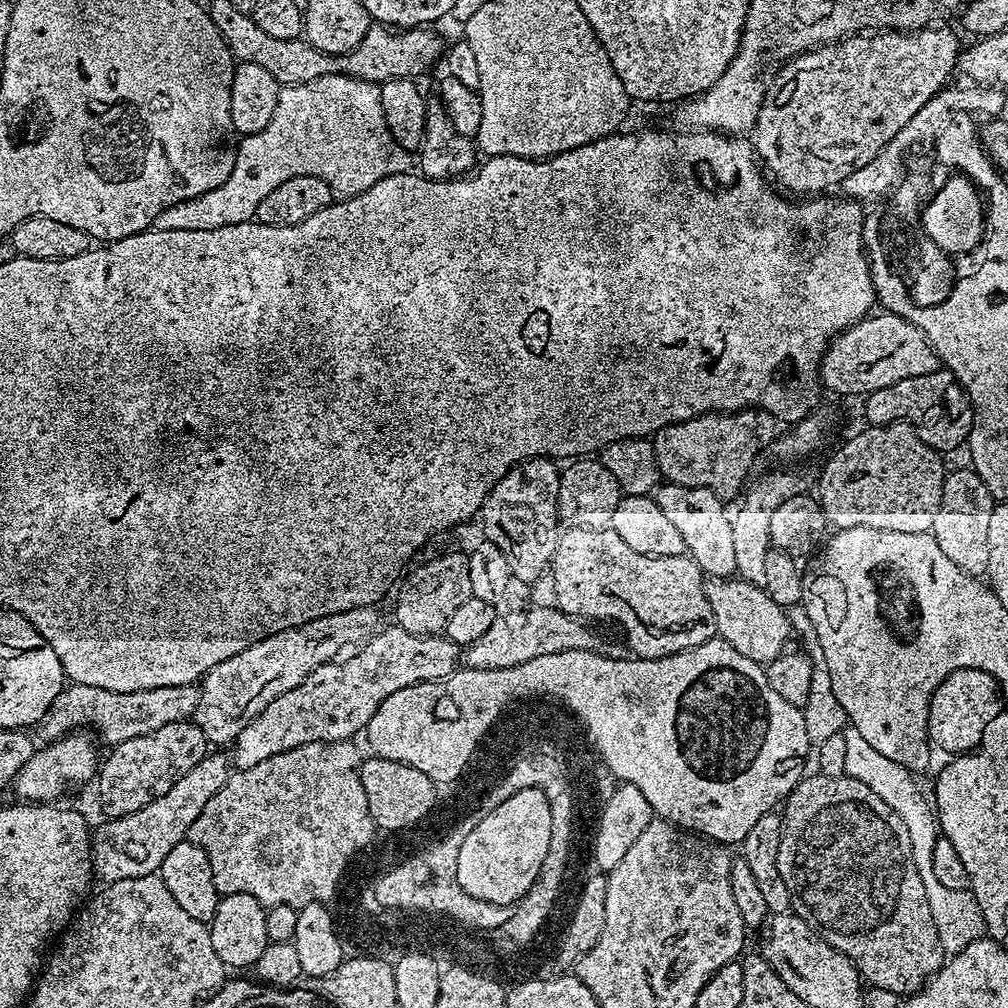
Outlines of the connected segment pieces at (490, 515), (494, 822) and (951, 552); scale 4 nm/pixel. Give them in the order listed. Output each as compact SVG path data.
M551 459L524 460L512 467L486 494L478 513L483 539L490 541L506 558L513 581L532 584L549 571L558 535L556 495L560 474Z
M522 789L490 810L458 850L456 877L466 894L487 904L515 905L524 896L550 848L551 806L539 789Z
M971 467L949 471L942 486L942 502L934 518L932 536L942 546L942 554L950 558L958 570L977 578L987 577L990 566L990 514L994 501L986 482Z

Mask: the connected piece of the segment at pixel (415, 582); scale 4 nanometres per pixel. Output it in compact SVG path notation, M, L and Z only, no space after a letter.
M463 551L444 552L441 556L418 565L412 573L410 572L394 588L395 627L419 636L435 636L443 633L446 622L450 622L454 610L458 610L458 606L462 606L462 602L466 602L472 595L467 555Z

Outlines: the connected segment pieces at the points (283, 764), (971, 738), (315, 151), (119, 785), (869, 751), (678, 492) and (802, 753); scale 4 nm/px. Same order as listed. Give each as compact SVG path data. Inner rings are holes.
M339 740L338 742L310 742L306 746L294 746L282 754L274 754L274 758L266 758L266 762L258 762L258 766L241 768L229 775L228 781L202 806L202 814L194 818L194 826L190 826L187 839L193 844L202 846L210 858L210 874L214 874L214 886L221 896L230 894L250 894L250 898L258 898L265 909L274 906L290 906L297 910L319 899L325 902L330 901L328 892L332 890L333 880L340 871L341 864L344 864L345 857L353 849L360 847L368 840L372 819L369 814L369 807L366 806L366 790L362 790L362 778L360 777L360 762L362 753L355 748L352 740Z
M956 668L931 696L927 714L929 743L950 756L963 755L978 748L985 730L1003 711L1004 705L1000 699L999 684L992 675L973 668Z
M319 76L314 82L290 84L281 87L278 94L278 106L274 106L274 116L262 130L243 137L236 146L234 170L230 170L230 178L222 182L214 190L206 194L198 194L198 198L190 198L186 202L178 202L158 218L154 218L152 228L158 230L218 230L218 226L241 224L253 219L258 210L258 202L274 190L274 186L282 186L286 178L313 176L321 180L333 197L348 200L352 196L362 194L362 190L370 190L374 182L382 178L390 178L399 172L407 172L413 167L414 156L409 149L398 146L386 126L386 118L382 118L382 94L379 84L371 84L369 80L360 80L357 76Z
M191 719L170 722L150 734L138 734L138 738L130 738L130 742L115 745L105 760L103 757L94 780L103 815L111 818L134 814L134 810L142 810L142 806L154 802L154 798L162 798L209 748L208 739Z
M850 726L843 731L846 738L846 770L845 776L870 786L902 822L906 822L906 830L910 830L910 846L914 850L914 866L918 866L918 874L926 886L926 894L930 898L930 910L934 918L934 926L938 926L938 934L941 938L952 936L950 948L953 953L964 952L970 942L981 939L985 935L984 919L978 902L973 898L971 891L959 892L958 890L946 890L942 882L934 876L934 842L942 838L940 825L934 811L934 804L931 799L924 797L922 789L916 785L917 777L902 767L898 762L886 758L886 754L878 754L858 730Z
M667 482L657 483L654 489L654 499L658 510L666 514L666 518L678 534L682 534L682 542L687 555L700 567L701 573L708 578L732 578L737 575L736 563L734 562L734 534L732 533L732 522L729 513L724 513L725 501L715 496L705 488L691 488L681 484L669 484Z
M713 638L702 642L702 646L694 646L685 652L679 652L673 656L663 656L653 660L641 660L639 658L627 658L628 660L615 660L612 656L600 656L599 651L583 652L582 650L566 650L558 654L542 654L538 658L530 658L530 662L522 662L513 668L491 668L490 670L478 670L477 668L457 667L445 680L434 682L422 682L414 686L406 686L406 690L398 690L374 710L374 718L370 718L366 729L368 744L371 751L377 756L402 762L406 766L414 766L414 770L433 772L437 779L446 782L454 779L456 772L460 772L460 764L464 764L464 756L472 752L472 744L476 744L476 736L488 728L492 716L503 714L506 707L515 705L517 702L528 702L533 698L547 698L550 694L556 695L559 700L569 700L572 708L576 708L585 715L589 727L588 732L594 733L594 738L602 742L605 756L610 757L612 770L619 773L619 781L626 784L638 786L642 790L646 802L650 802L653 813L661 820L667 820L678 828L683 828L697 836L705 837L717 844L725 846L739 845L750 834L754 822L762 818L767 812L773 811L791 792L794 786L805 775L804 759L809 759L810 743L806 734L806 722L803 711L797 705L781 698L779 694L772 692L767 684L765 669L756 664L746 654L738 654L724 640Z

